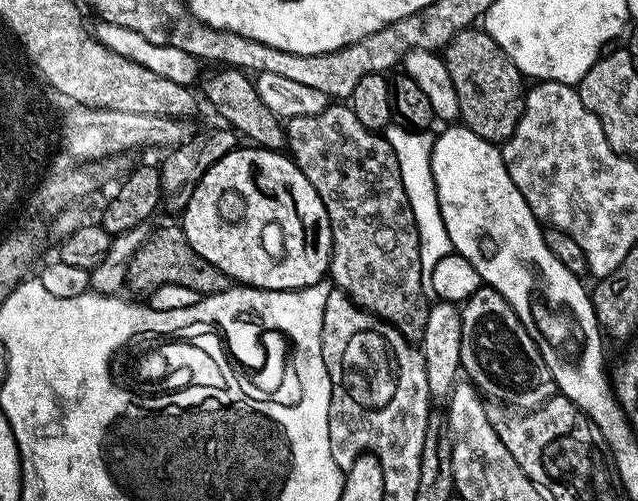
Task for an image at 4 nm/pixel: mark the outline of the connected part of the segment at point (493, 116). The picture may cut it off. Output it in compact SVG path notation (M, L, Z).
M473 25L446 44L443 58L455 81L462 124L488 143L504 144L515 131L525 108L527 85L521 71L485 30Z

